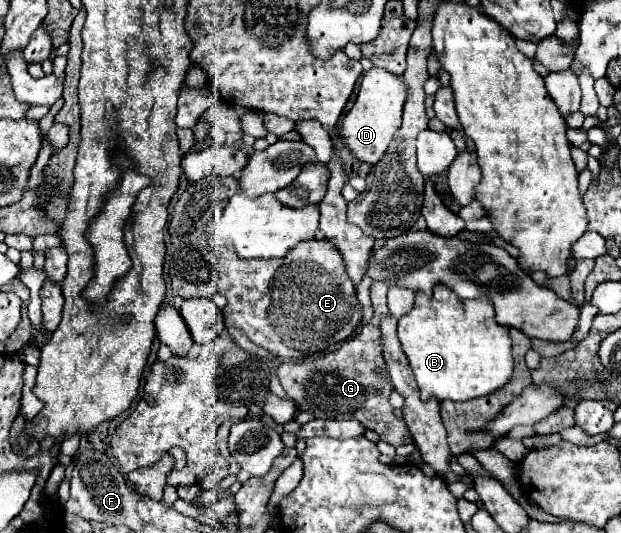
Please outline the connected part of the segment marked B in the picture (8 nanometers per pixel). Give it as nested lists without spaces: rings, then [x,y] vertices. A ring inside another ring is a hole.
[[[443,284],[433,286],[433,294],[427,296],[423,292],[415,292],[413,310],[399,318],[397,336],[401,342],[401,350],[405,352],[409,366],[417,378],[421,398],[435,396],[441,400],[469,400],[491,394],[493,390],[505,386],[513,372],[513,358],[511,358],[511,338],[509,328],[495,322],[493,304],[489,298],[473,298],[461,300],[451,288]]]

